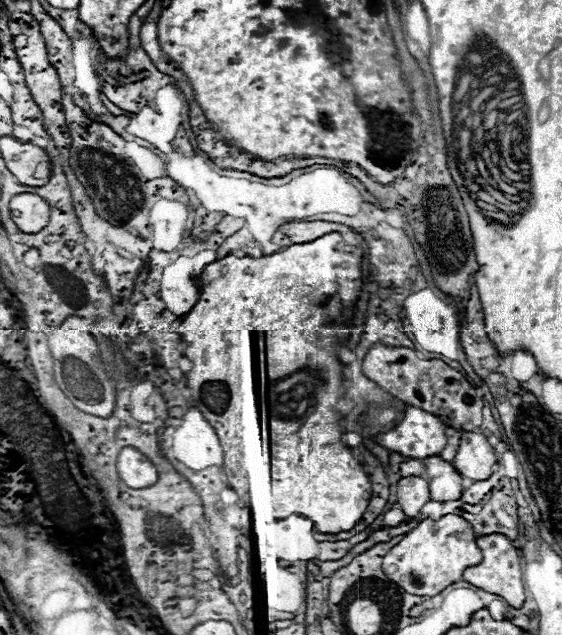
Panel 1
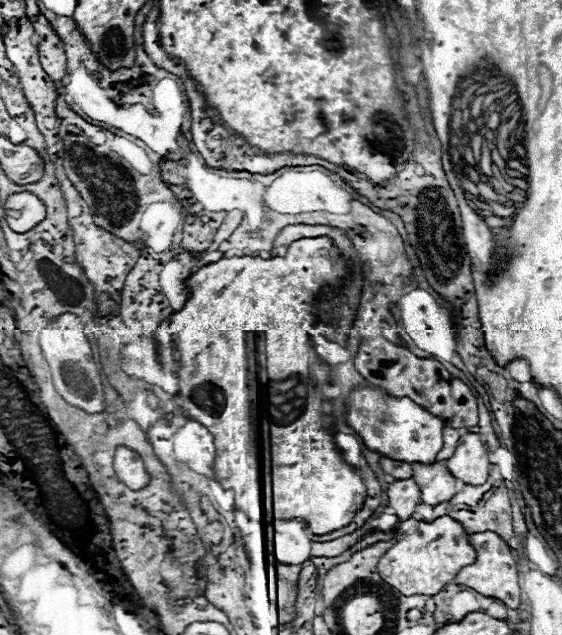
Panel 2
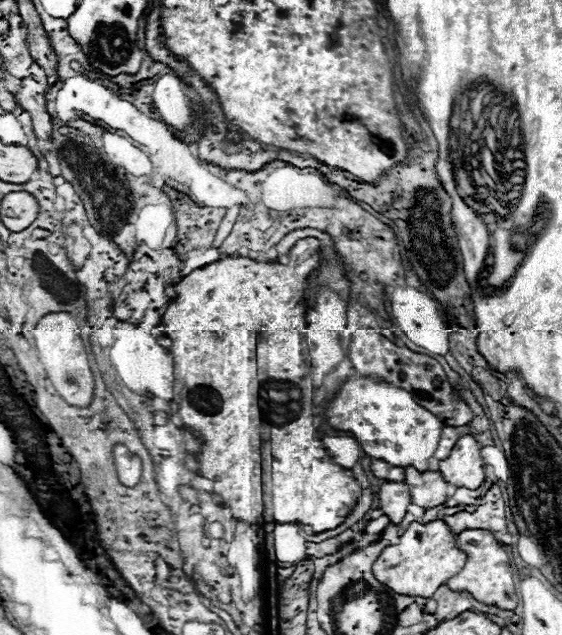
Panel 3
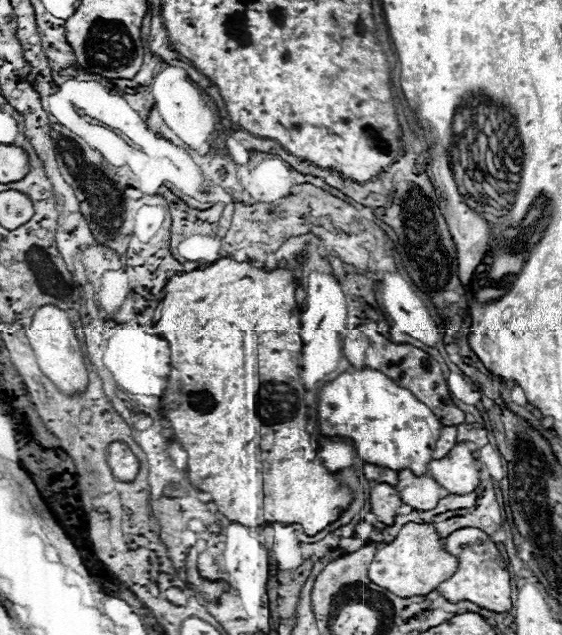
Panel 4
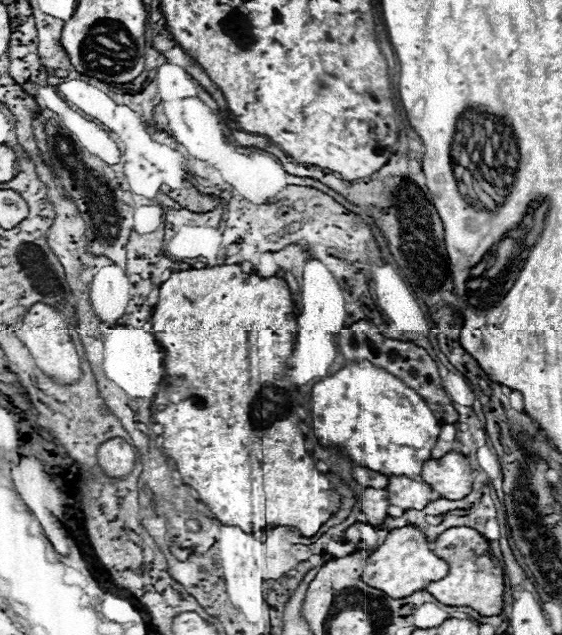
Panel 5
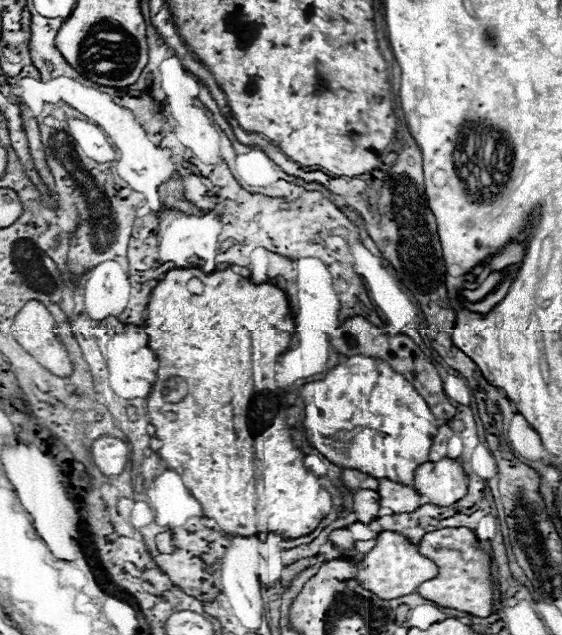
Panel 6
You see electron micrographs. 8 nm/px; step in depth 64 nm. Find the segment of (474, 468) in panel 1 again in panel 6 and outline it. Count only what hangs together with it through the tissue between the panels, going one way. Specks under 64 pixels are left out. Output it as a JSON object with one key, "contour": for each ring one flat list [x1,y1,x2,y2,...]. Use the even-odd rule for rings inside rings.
{"contour":[[444,458,436,464,420,464,414,472,412,486,420,494,422,504,450,506,466,496,466,482,468,478,462,466,452,458]]}

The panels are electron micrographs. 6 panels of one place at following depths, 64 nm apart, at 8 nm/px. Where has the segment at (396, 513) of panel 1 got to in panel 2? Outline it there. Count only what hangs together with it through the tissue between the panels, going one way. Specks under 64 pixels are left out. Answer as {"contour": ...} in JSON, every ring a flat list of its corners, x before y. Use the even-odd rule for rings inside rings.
{"contour":[[382,513,375,521,374,530,390,531,398,522,395,514]]}

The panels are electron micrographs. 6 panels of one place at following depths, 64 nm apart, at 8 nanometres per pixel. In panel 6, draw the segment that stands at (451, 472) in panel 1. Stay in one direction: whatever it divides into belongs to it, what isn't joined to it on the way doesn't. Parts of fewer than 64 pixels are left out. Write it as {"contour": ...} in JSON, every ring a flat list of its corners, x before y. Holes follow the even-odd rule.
{"contour":[[380,480,378,482,378,502,382,508,390,508,394,514,402,512,414,512,420,506,420,496,414,492,412,486,402,486,394,484,390,480]]}

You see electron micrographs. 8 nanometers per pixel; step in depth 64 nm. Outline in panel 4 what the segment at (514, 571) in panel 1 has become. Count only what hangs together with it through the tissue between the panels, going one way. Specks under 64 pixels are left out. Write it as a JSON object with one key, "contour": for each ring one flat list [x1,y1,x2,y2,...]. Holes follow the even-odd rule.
{"contour":[[460,528,444,538,444,550,458,558,458,570,452,578,444,580,436,592,442,594,448,602,468,600,490,612,508,612,512,608,510,600,510,572,506,560,500,556,496,544,490,536,478,528]]}

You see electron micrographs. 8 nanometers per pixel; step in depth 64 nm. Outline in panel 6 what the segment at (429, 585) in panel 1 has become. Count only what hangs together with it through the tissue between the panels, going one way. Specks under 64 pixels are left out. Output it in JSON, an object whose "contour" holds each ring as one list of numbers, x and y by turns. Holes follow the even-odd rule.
{"contour":[[380,532,376,536,376,546,358,562,356,580,360,582,362,588,370,590,378,598,392,600,392,598,412,594,424,580,430,580,432,576,436,576,436,572,438,568,428,558,418,554,416,544,404,540,394,532]]}

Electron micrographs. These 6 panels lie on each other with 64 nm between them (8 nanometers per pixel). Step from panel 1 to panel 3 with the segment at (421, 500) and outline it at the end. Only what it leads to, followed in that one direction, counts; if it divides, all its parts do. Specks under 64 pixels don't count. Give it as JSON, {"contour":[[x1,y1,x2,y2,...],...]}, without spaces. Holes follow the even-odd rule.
{"contour":[[384,482,376,492,376,500,382,514,388,516,392,524,400,524,406,514,406,506,410,504,408,486,402,482]]}

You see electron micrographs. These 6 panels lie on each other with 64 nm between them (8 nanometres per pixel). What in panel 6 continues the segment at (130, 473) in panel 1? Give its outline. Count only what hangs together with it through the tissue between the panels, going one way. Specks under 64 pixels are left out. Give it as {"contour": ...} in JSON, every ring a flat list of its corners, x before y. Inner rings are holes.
{"contour":[[100,436,90,446,94,464,106,476,118,476,124,470,126,462,128,462,126,460,128,452,130,452,130,446,124,440,118,440,112,436]]}

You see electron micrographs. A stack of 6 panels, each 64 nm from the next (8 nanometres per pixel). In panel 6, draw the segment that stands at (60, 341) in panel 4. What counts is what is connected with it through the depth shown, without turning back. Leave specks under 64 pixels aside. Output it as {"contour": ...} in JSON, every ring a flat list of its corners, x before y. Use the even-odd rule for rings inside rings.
{"contour":[[26,302,12,318,12,336,16,342,36,358,36,362,48,368,56,376,70,376,72,362,64,346,56,340,56,324,48,308,38,302]]}

